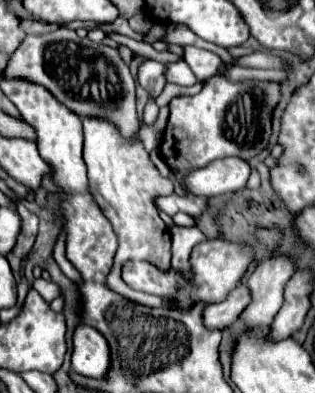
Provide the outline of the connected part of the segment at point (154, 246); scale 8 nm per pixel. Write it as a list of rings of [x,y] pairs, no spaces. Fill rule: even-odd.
[[[86,117],[82,123],[84,123],[84,163],[88,167],[90,195],[96,199],[104,217],[108,217],[118,237],[118,251],[114,257],[114,265],[106,277],[106,285],[114,293],[138,305],[170,307],[166,305],[166,301],[160,301],[160,297],[156,295],[146,295],[130,289],[122,281],[120,269],[122,269],[122,263],[128,259],[144,259],[154,263],[160,269],[170,267],[170,257],[172,257],[170,231],[166,231],[166,225],[160,219],[152,201],[156,195],[170,195],[174,191],[172,183],[160,175],[148,151],[144,149],[142,141],[124,139],[116,129],[116,125],[112,125],[112,121],[106,121],[102,117]]]

